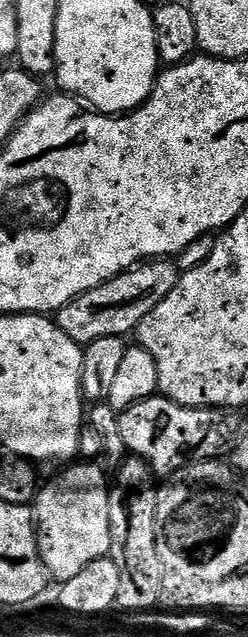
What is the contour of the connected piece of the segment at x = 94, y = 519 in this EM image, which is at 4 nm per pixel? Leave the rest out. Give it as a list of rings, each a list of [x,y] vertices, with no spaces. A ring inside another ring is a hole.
[[[77,461],[62,471],[65,472],[38,490],[32,504],[37,525],[37,553],[46,575],[58,584],[83,573],[91,561],[106,558],[111,545],[107,517],[111,483],[107,475],[93,461]]]

